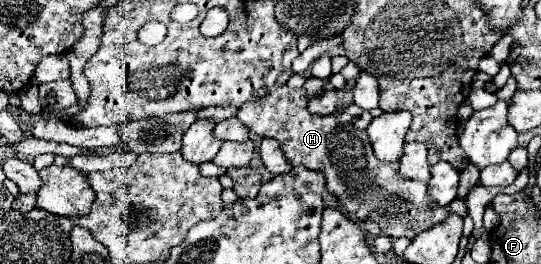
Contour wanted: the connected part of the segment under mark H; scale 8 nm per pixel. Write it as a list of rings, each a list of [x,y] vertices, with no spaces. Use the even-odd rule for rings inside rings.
[[[288,86],[276,88],[262,100],[242,104],[236,118],[262,138],[274,138],[280,142],[292,166],[306,166],[322,172],[328,192],[334,194],[342,206],[342,212],[356,222],[372,220],[380,226],[388,238],[416,238],[420,232],[444,222],[450,216],[448,206],[440,206],[428,196],[428,184],[404,178],[398,162],[382,162],[374,156],[372,144],[366,132],[356,130],[352,124],[338,122],[334,116],[320,116],[308,112],[306,90],[292,90]]]

